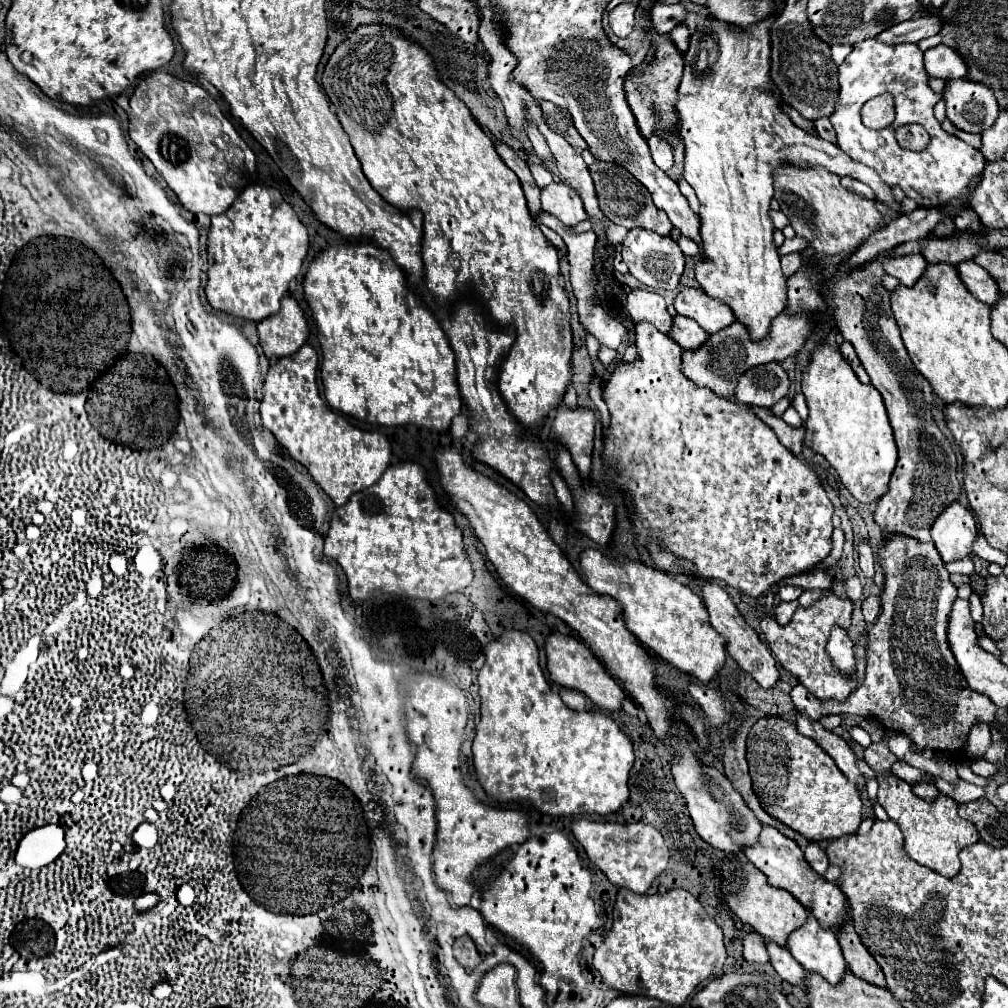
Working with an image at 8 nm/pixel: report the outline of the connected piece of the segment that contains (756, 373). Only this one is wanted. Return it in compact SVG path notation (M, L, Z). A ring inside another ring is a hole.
M767 362L747 370L735 388L735 398L747 406L769 408L789 390L787 372L777 362Z

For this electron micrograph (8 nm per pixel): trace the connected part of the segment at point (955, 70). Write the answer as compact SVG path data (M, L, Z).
M939 44L925 52L925 70L929 76L943 80L967 76L967 64L963 58L959 58L959 54L955 54L955 50L945 44Z

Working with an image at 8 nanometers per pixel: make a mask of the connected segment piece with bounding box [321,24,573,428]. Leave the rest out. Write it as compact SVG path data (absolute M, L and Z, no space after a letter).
M361 24L357 26L329 56L323 74L321 74L321 84L325 94L329 96L331 104L335 106L337 118L343 126L343 130L347 132L351 146L355 150L355 156L361 162L361 168L367 176L367 180L371 182L371 186L393 206L397 206L399 210L411 210L411 208L419 208L423 212L423 266L425 266L425 288L429 290L429 294L433 294L435 302L445 304L445 302L455 302L459 298L459 294L465 292L475 292L481 300L481 304L485 306L485 312L491 316L491 320L503 328L507 326L515 326L515 342L509 350L509 356L505 358L503 366L501 366L501 376L499 376L499 390L503 400L507 402L507 408L511 414L515 414L515 418L519 418L519 422L527 428L539 428L541 422L547 418L549 412L557 410L559 400L565 394L565 388L571 380L571 348L573 348L573 336L571 336L571 328L569 328L569 298L565 294L565 290L559 286L559 254L555 252L553 246L547 244L543 232L539 230L539 226L533 222L525 198L523 198L523 190L519 186L519 178L515 178L515 174L501 162L495 144L491 140L491 136L487 136L481 126L475 122L471 110L467 110L465 102L461 98L455 96L455 92L451 92L437 76L433 58L417 44L411 42L405 34L399 34L397 30L391 30L391 26L383 26L383 24Z

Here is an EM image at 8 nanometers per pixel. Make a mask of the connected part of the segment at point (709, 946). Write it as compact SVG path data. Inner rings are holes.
M621 888L617 894L613 910L613 928L609 930L603 944L595 950L593 968L601 974L603 982L625 994L651 996L671 1006L683 1006L691 992L711 976L717 976L725 964L725 944L723 932L715 920L705 912L695 896L687 890L669 890L665 894L635 894L627 888Z

